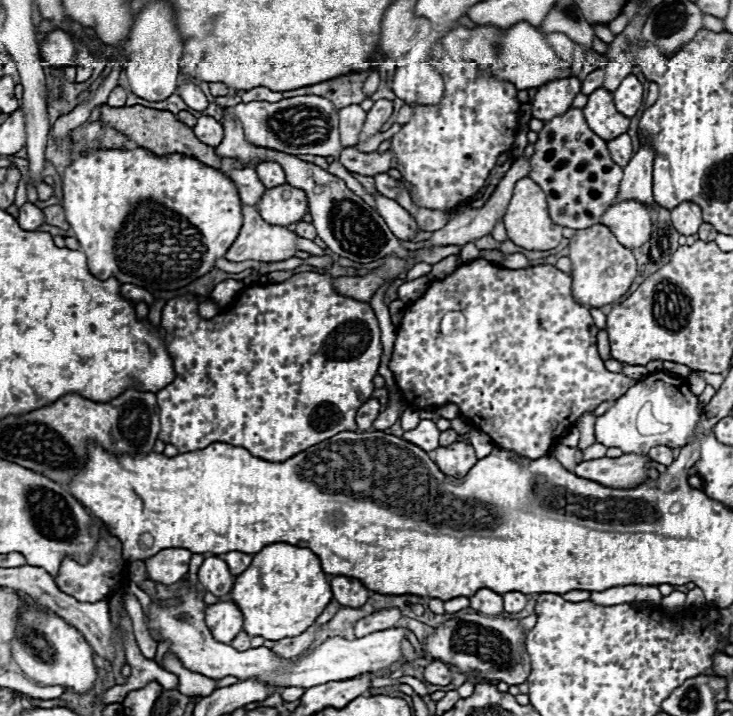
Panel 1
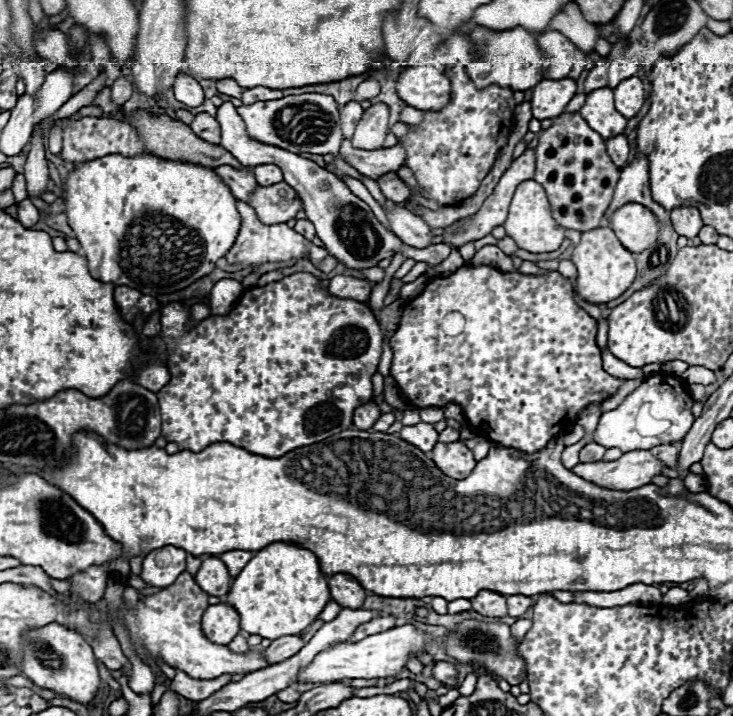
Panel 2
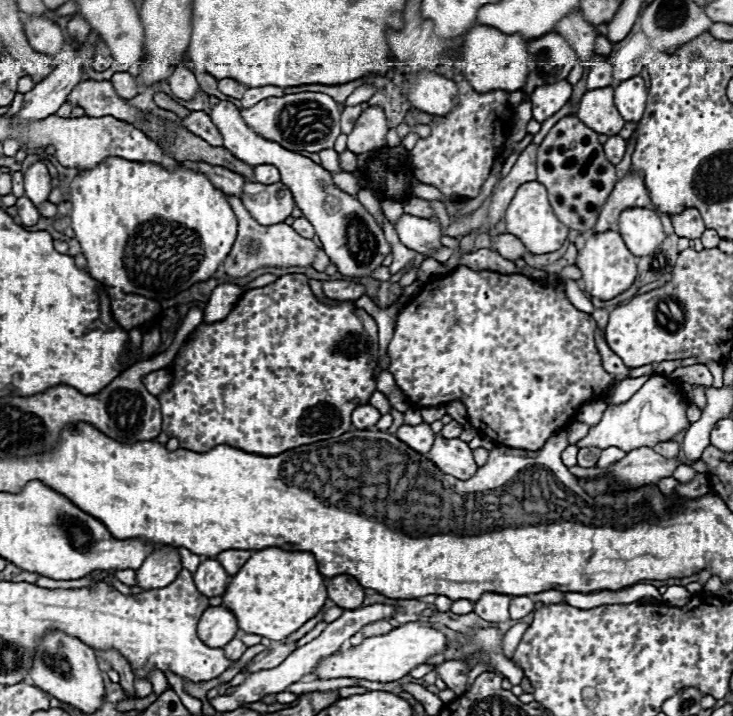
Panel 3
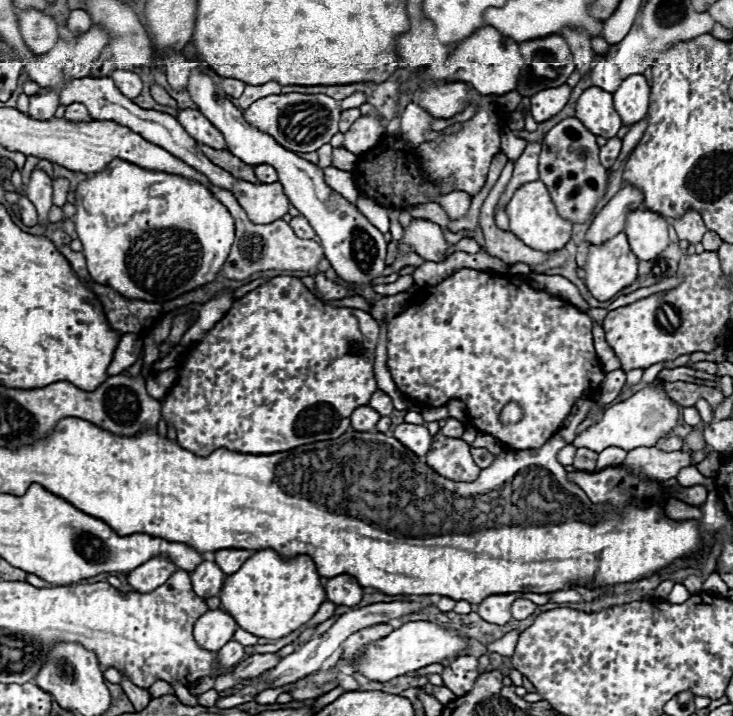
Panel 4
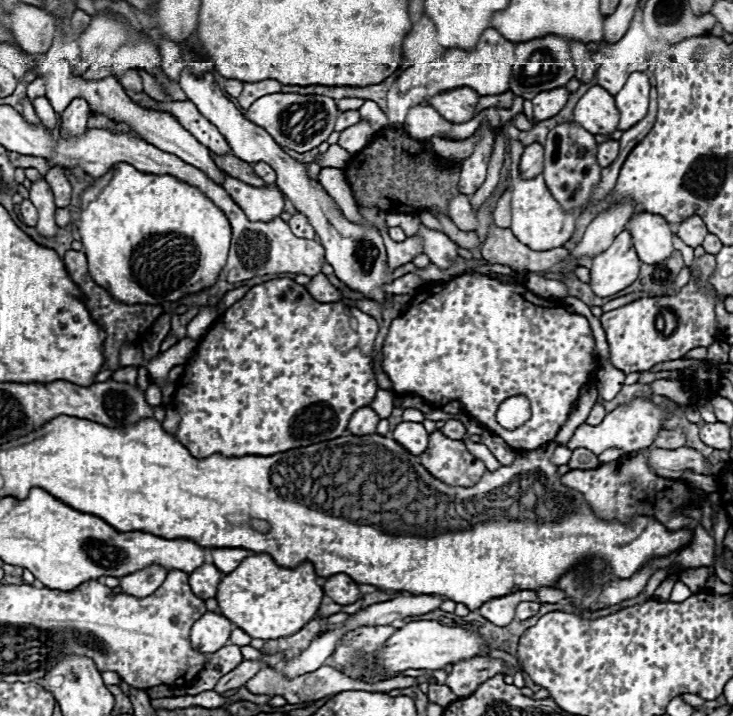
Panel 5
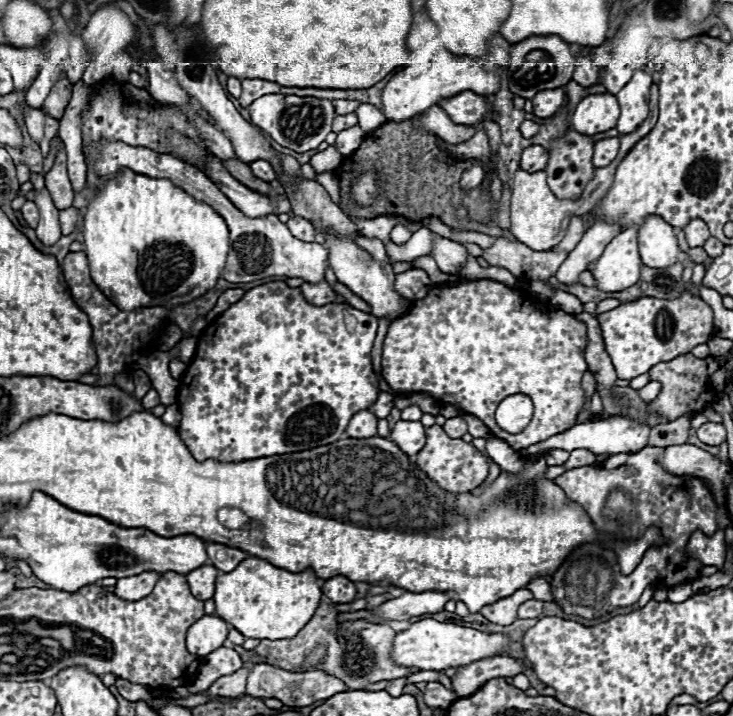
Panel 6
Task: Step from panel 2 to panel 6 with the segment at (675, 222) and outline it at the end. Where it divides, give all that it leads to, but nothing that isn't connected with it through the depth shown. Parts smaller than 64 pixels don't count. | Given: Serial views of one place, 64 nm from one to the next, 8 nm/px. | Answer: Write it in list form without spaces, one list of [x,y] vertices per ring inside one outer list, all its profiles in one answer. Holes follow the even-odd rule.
[[[694,218],[690,220],[684,228],[682,228],[684,236],[686,236],[686,242],[690,248],[696,248],[696,246],[704,246],[704,242],[710,238],[710,232],[708,232],[708,226],[700,220],[700,218]]]

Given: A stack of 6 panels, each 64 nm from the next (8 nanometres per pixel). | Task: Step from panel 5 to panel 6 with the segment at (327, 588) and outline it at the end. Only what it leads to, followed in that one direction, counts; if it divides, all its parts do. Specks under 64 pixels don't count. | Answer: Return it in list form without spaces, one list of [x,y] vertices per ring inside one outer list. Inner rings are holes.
[[[334,576],[324,582],[322,594],[334,604],[348,604],[356,598],[356,584],[346,576]]]

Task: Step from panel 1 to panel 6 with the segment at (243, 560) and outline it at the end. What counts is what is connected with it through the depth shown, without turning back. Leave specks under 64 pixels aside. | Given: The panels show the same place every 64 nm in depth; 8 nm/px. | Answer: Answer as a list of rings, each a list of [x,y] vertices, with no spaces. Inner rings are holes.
[[[208,544],[208,556],[210,556],[212,564],[222,572],[232,572],[242,560],[248,558],[246,552],[224,546],[224,544]]]

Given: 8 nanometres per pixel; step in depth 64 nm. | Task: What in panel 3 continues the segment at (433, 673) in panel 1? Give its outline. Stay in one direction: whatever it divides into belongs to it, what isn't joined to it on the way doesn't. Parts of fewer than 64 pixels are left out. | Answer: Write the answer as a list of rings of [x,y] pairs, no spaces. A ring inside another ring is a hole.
[[[446,660],[446,662],[438,664],[436,672],[446,682],[446,686],[452,688],[458,696],[464,692],[464,684],[466,684],[466,678],[470,672],[470,668],[464,664],[464,660]]]

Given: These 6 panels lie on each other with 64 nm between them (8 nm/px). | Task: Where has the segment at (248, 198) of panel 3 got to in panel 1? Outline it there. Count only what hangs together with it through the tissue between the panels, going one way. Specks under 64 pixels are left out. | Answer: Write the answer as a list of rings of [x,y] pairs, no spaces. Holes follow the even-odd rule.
[[[290,184],[268,188],[266,196],[262,196],[262,204],[258,204],[258,212],[266,222],[276,226],[298,224],[302,216],[308,214],[306,192]]]

